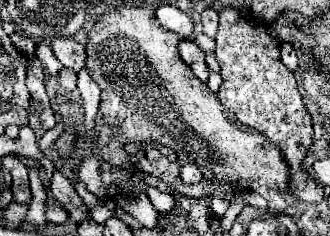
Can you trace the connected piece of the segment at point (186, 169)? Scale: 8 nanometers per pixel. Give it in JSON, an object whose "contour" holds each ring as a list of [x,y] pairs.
{"contour":[[[183,163],[181,171],[179,171],[179,177],[181,177],[183,183],[191,183],[193,185],[193,183],[201,183],[203,181],[203,171],[193,163]]]}

